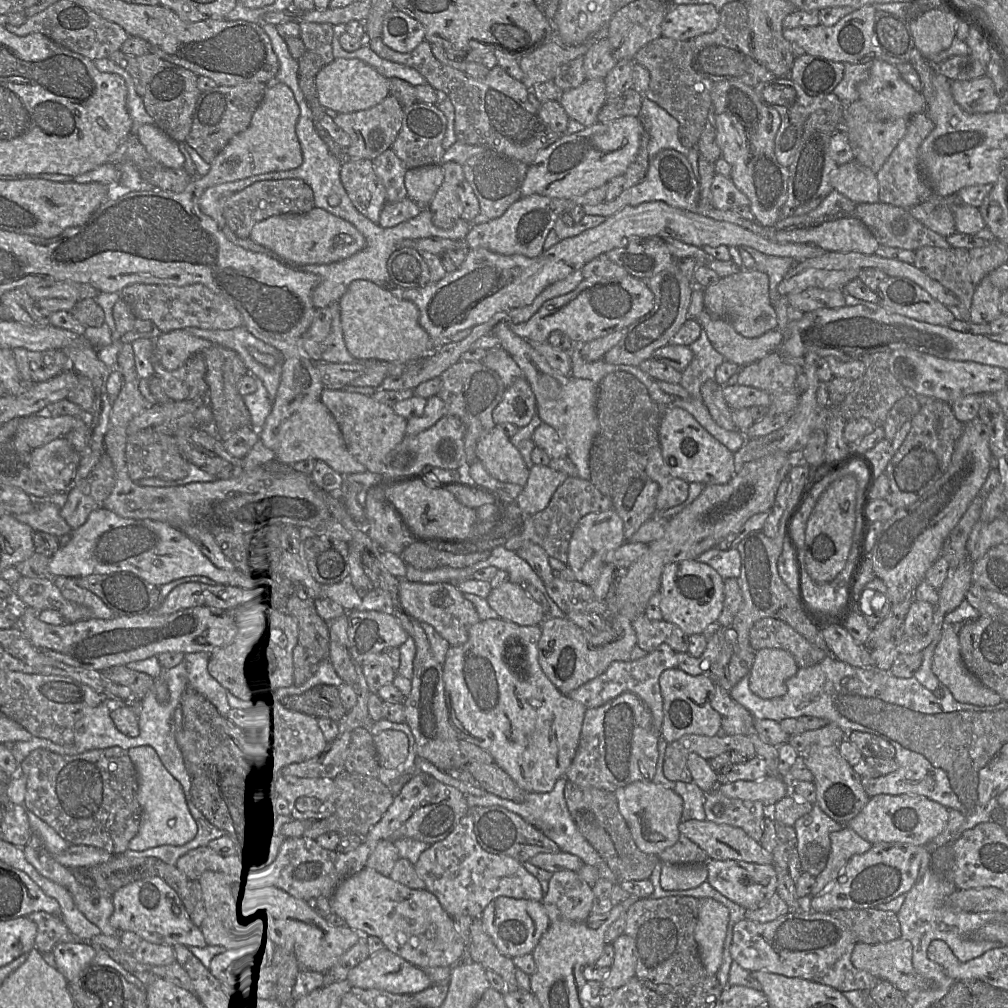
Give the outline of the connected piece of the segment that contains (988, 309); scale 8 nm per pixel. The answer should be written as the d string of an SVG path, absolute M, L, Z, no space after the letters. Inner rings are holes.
M989 275L985 276L975 288L970 308L970 322L986 324L1001 315L999 301L1002 291L995 287Z

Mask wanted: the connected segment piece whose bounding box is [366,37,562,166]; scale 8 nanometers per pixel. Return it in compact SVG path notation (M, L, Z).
M381 37L366 40L366 44L381 58L415 69L436 91L441 90L448 95L455 109L455 134L461 143L485 147L529 166L539 151L562 135L542 120L539 109L528 99L530 89L498 65L490 69L485 78L475 79L440 62L432 53L431 44L425 39L408 53L389 48Z

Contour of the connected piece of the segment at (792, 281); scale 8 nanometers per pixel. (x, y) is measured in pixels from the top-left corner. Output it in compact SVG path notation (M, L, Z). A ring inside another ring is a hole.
M825 251L820 256L797 261L780 282L777 291L781 296L786 296L790 293L801 292L813 287L823 289L844 289L849 281L858 277L861 270L868 268L879 269L889 277L897 276L908 278L926 290L934 299L938 300L945 306L957 306L958 304L957 297L951 291L922 272L914 264L884 258L876 253L866 255L858 252Z

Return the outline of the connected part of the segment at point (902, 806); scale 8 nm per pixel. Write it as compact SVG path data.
M878 794L870 797L864 808L846 826L873 845L881 842L898 842L925 846L943 831L948 820L948 808L924 795Z

